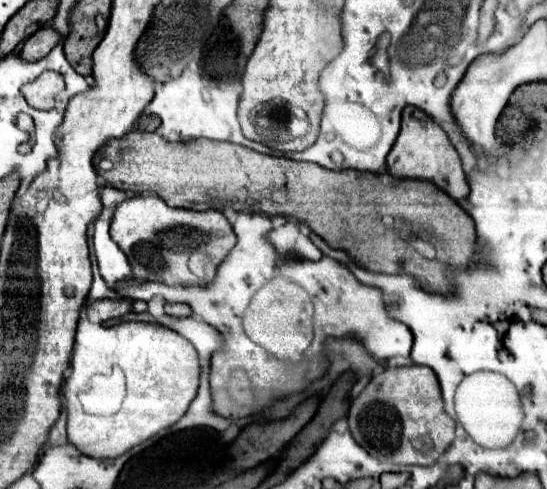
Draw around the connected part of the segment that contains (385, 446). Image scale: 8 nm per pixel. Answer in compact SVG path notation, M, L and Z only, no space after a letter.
M424 365L388 367L374 375L366 389L352 401L348 423L354 441L372 457L402 465L434 465L454 435L454 431L436 433L436 423L454 421L444 411L436 373Z

